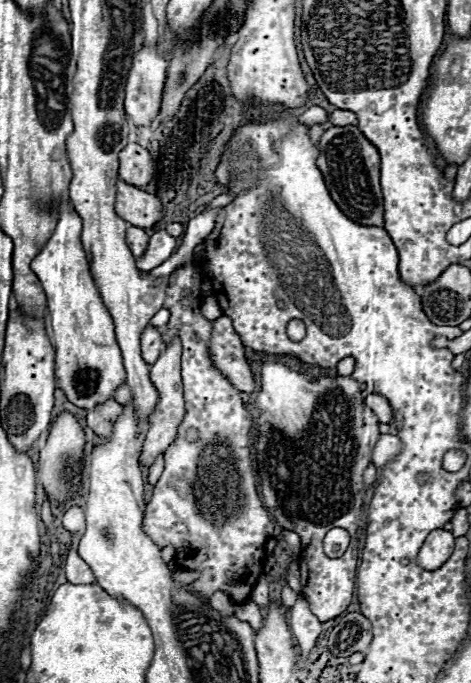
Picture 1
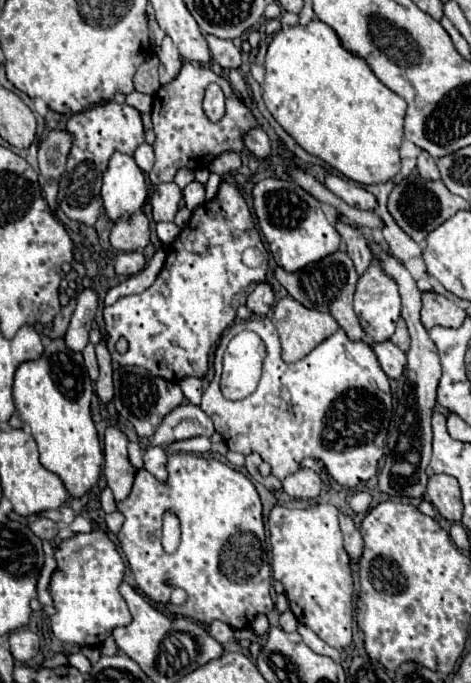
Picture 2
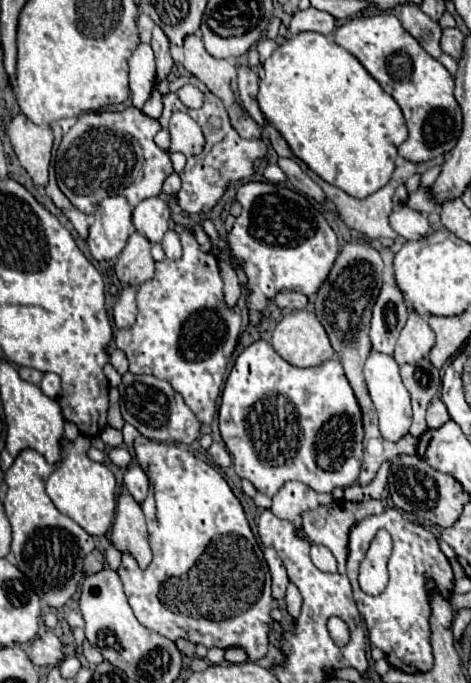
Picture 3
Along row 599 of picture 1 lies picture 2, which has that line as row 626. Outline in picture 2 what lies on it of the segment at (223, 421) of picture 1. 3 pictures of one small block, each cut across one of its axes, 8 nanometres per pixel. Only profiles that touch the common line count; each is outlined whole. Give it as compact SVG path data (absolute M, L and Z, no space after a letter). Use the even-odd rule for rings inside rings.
M174 452L168 456L168 478L164 482L156 480L148 470L138 470L136 474L136 480L134 480L134 488L130 492L130 496L118 504L118 512L124 514L124 526L120 528L120 532L116 534L118 536L118 542L120 542L120 548L130 564L130 570L134 574L134 580L138 584L138 588L150 596L152 600L158 600L158 602L166 602L170 600L170 592L174 588L182 588L186 594L188 594L188 602L182 604L182 606L168 606L168 612L172 616L184 616L184 618L190 618L194 622L202 622L202 624L212 624L214 620L222 620L226 622L228 626L232 626L234 630L242 630L242 628L248 628L254 620L256 614L270 614L274 610L274 602L272 602L272 596L270 596L270 584L272 584L272 576L270 576L270 564L268 564L268 556L266 556L266 536L264 536L264 522L262 522L262 504L260 504L260 498L258 498L258 492L254 488L254 484L238 470L214 460L214 458L202 458L202 456L196 456L196 454L186 454L186 452ZM166 512L172 512L176 516L180 516L180 524L182 524L182 542L178 546L178 550L174 554L166 554L164 548L162 548L162 518Z

